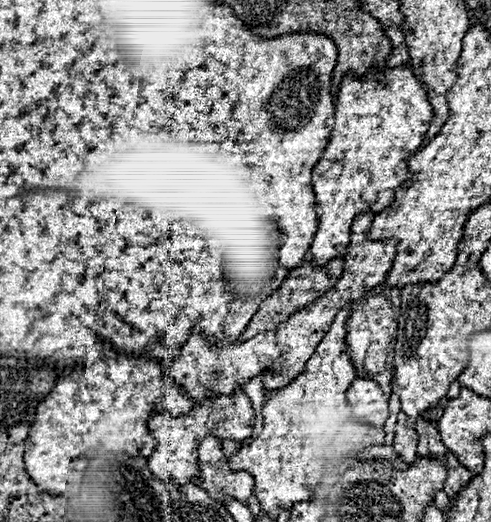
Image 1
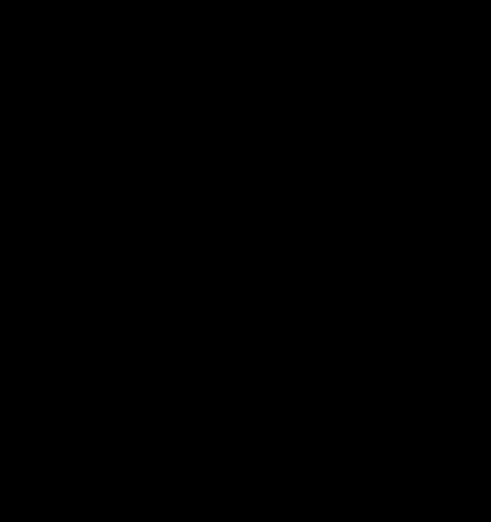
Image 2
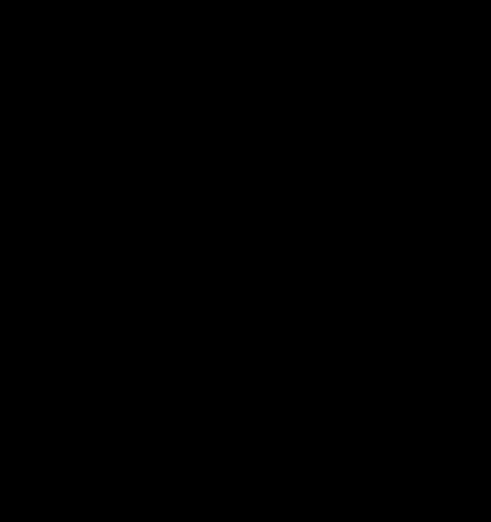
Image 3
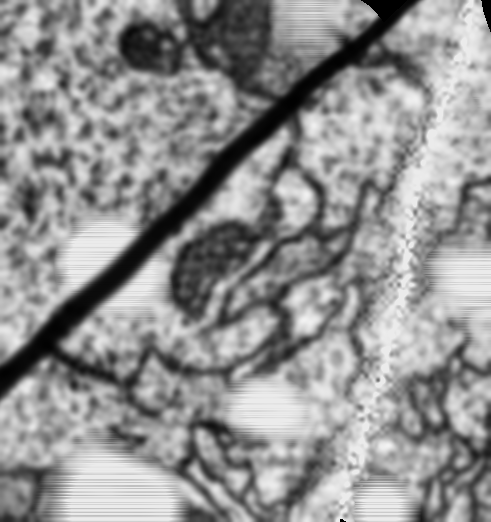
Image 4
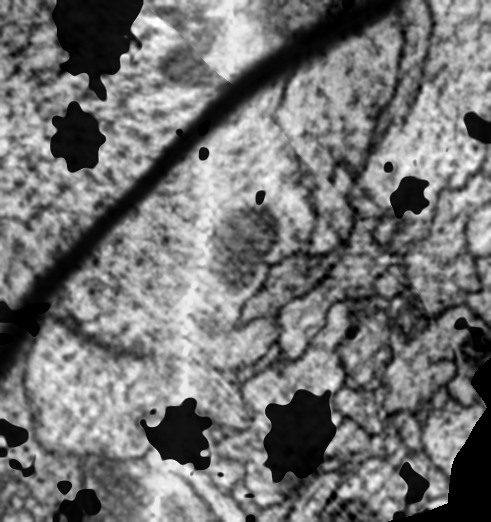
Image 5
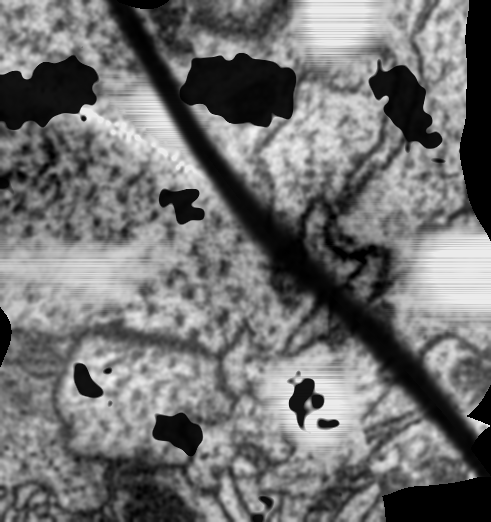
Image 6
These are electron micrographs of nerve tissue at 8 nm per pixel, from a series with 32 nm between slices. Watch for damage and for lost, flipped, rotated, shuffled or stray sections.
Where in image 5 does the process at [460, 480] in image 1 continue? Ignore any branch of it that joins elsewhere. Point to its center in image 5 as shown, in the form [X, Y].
[437, 486]

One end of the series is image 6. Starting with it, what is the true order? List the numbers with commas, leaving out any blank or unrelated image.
6, 5, 4, 1

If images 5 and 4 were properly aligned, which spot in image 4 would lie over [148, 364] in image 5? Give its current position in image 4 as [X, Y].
[110, 380]

